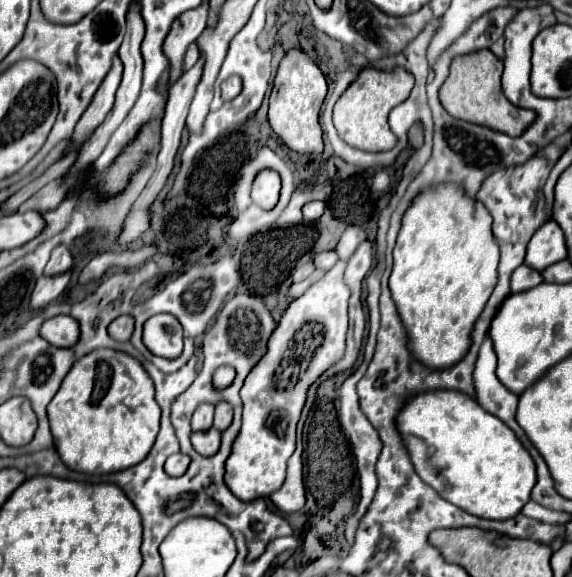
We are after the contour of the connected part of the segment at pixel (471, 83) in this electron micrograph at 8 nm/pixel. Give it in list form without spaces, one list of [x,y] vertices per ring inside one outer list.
[[[488,49],[470,53],[466,57],[456,57],[450,65],[448,79],[440,89],[442,107],[456,119],[462,119],[474,125],[484,125],[492,131],[498,131],[510,137],[522,135],[534,123],[536,113],[530,109],[516,107],[504,97],[504,91],[500,85],[502,69],[504,69],[502,61]]]

